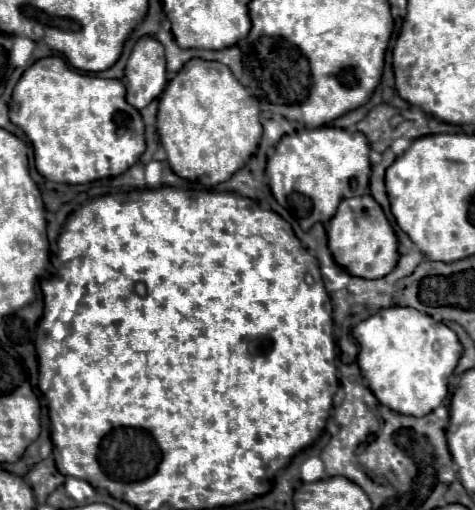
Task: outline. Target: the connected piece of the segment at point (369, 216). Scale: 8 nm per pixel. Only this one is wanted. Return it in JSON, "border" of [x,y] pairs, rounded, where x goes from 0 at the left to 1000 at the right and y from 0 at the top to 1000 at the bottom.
{"border":[[[779,380],[728,388],[716,396],[707,424],[691,435],[691,486],[720,525],[728,525],[741,541],[758,545],[804,545],[813,541],[838,510],[838,471],[834,459],[808,424],[804,408]]]}

